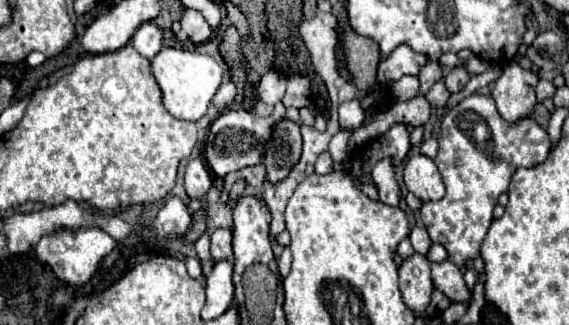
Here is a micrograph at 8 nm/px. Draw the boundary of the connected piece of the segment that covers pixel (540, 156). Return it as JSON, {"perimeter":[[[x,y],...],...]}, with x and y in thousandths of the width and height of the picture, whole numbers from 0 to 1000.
{"perimeter":[[[830,289],[830,295],[815,302],[808,320],[801,320],[794,338],[787,338],[787,351],[780,357],[777,388],[773,388],[770,437],[773,437],[773,462],[770,462],[770,480],[763,486],[763,498],[773,517],[773,535],[780,548],[784,603],[773,622],[742,628],[742,646],[738,646],[742,683],[752,702],[759,745],[777,751],[787,769],[791,800],[801,818],[815,818],[819,806],[830,806],[837,788],[844,788],[844,751],[851,738],[858,695],[865,689],[865,646],[875,622],[875,603],[893,585],[893,560],[896,560],[900,535],[914,511],[931,517],[931,511],[953,505],[960,492],[963,468],[970,462],[970,437],[967,437],[963,406],[938,363],[917,363],[907,382],[889,375],[875,351],[868,302],[851,295],[851,289]]]}

